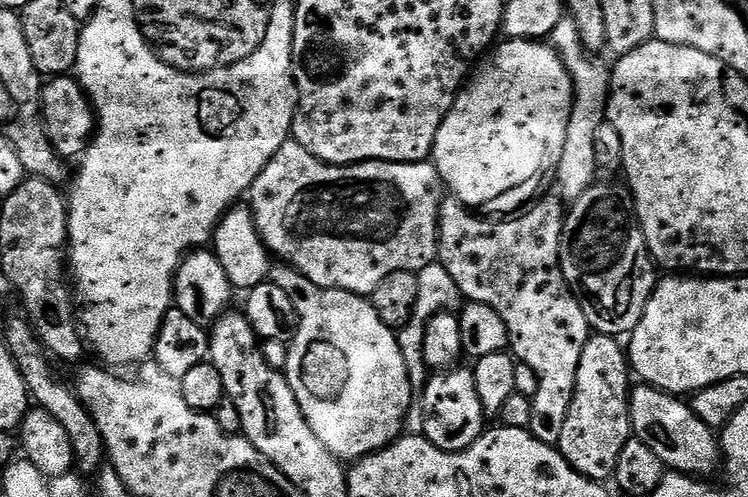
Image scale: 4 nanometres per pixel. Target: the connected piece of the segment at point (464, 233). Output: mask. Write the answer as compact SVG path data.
M553 194L513 220L483 220L480 216L483 215L468 209L455 198L445 199L441 203L438 262L449 272L465 301L494 306L494 310L502 314L511 355L519 363L530 366L538 378L538 394L532 396L532 417L528 431L538 438L538 442L559 445L578 378L578 362L582 362L582 350L590 335L588 319L580 300L570 290L562 274L560 243L566 219L565 201Z

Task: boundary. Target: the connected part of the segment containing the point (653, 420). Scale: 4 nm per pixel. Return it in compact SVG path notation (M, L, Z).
M643 382L637 383L633 387L632 431L635 439L646 442L646 446L650 446L650 450L654 450L654 454L658 454L658 458L662 458L662 462L669 469L704 478L707 477L707 472L714 471L719 464L721 467L722 453L717 433L708 428L706 422L702 422L702 418L698 418L698 414L694 414L691 403L685 402L679 396L673 396L670 392L663 392Z

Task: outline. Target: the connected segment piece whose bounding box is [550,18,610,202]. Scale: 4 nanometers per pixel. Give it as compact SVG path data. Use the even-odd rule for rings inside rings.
M565 18L552 31L550 43L562 58L566 70L572 75L572 117L566 130L566 146L562 150L562 158L556 167L554 180L560 183L559 195L565 201L575 202L597 183L596 176L596 139L600 136L600 127L605 127L608 115L608 86L610 68L606 63L599 64L597 57L590 54L584 39L580 36L578 26L570 18ZM596 59L596 60L595 60Z

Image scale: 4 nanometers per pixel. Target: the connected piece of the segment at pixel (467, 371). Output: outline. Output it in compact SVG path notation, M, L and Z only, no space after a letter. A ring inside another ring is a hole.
M457 366L449 368L447 372L438 372L429 375L425 384L425 392L422 397L422 413L425 416L424 437L438 450L447 452L461 452L474 442L486 430L486 417L482 398L478 398L476 389L475 371L471 367Z

